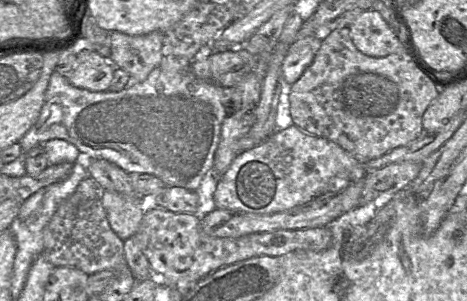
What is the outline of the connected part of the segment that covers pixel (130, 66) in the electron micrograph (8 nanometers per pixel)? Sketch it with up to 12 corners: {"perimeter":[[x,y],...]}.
{"perimeter":[[110,32],[111,63],[144,81],[165,35]]}

